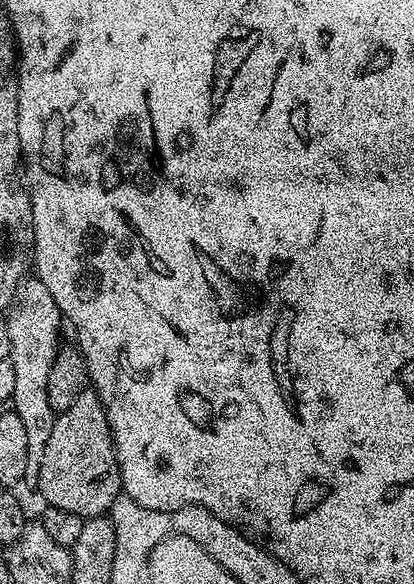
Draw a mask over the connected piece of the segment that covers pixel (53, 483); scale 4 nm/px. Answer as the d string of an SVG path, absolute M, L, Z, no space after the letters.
M94 389L83 390L81 396L73 400L71 407L58 411L53 424L53 433L49 436L49 444L45 444L45 452L41 456L41 472L37 485L43 493L44 503L47 506L73 512L84 520L104 517L110 511L111 505L123 494L121 468L117 464L117 452L113 444L109 420L105 416L103 401L99 399Z

